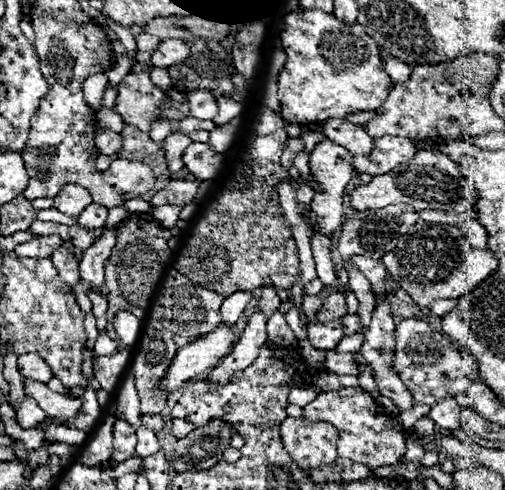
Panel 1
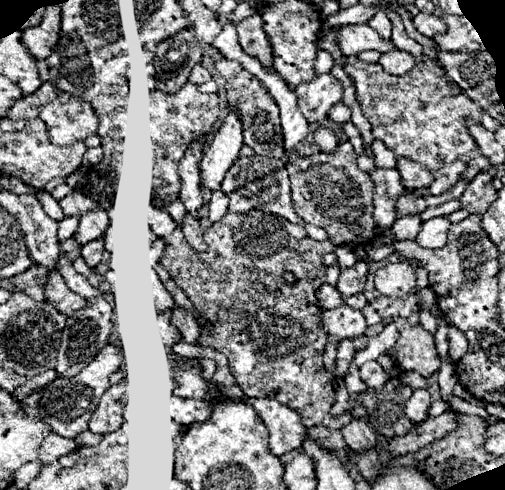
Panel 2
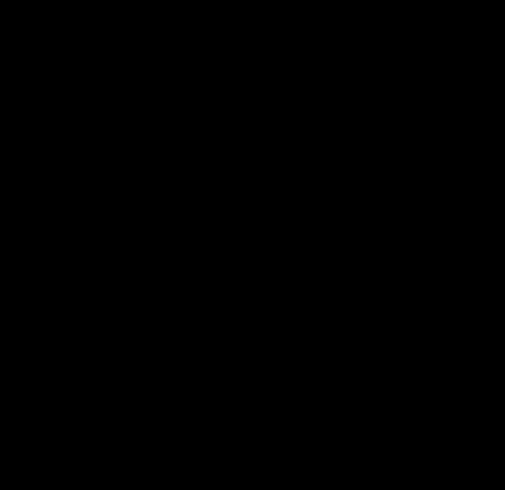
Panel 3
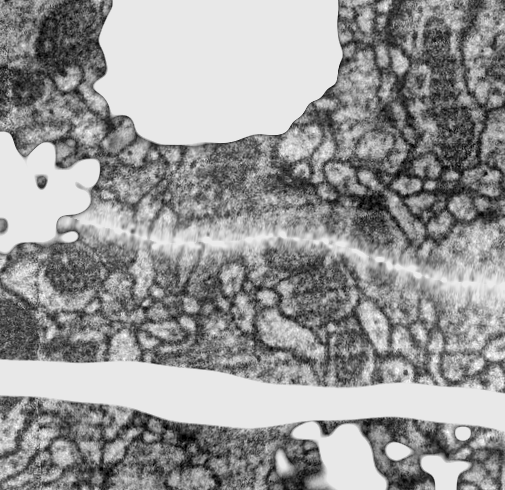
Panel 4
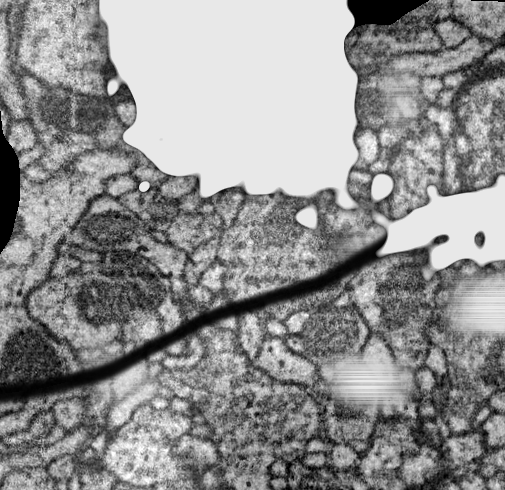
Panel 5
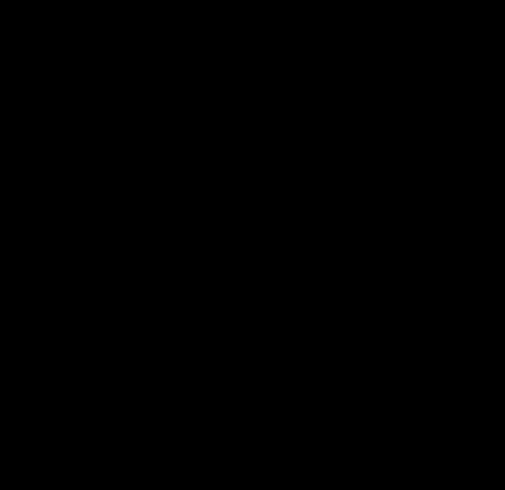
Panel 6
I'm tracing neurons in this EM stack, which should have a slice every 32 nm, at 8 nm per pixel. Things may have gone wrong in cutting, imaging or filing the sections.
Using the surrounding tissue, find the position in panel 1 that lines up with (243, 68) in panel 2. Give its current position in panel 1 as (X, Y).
(144, 415)

